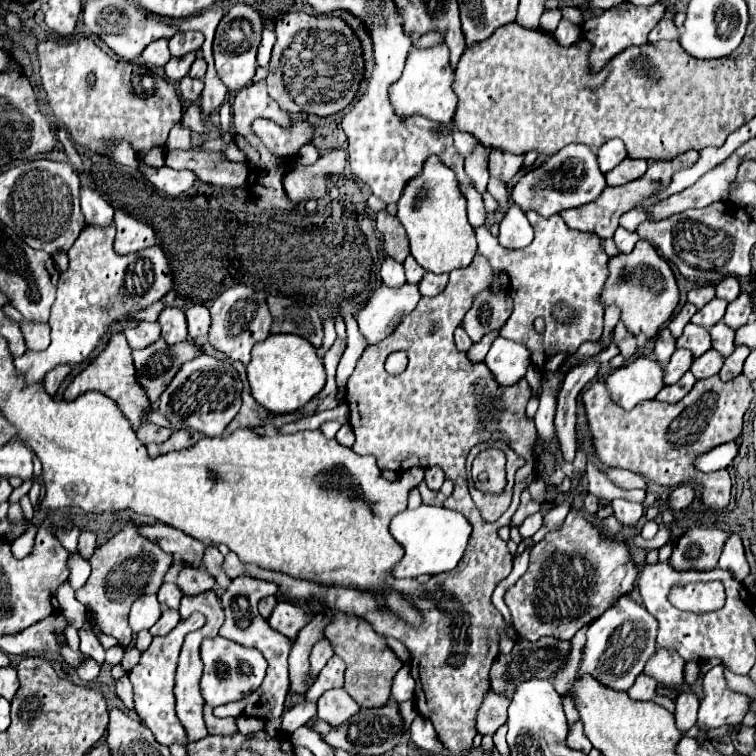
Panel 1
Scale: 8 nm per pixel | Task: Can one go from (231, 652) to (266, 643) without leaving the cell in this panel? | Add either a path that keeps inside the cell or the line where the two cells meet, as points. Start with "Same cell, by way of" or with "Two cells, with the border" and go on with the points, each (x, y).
Two cells, with the border (213, 709), (241, 700), (255, 692), (257, 687), (262, 685), (268, 669), (267, 660), (258, 649), (246, 648), (229, 638), (219, 635)

